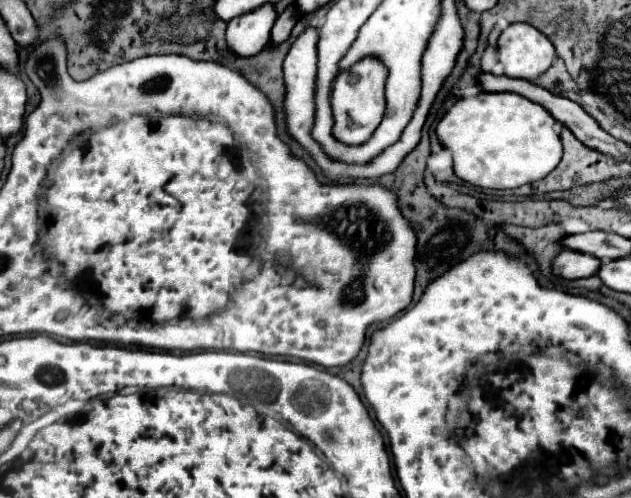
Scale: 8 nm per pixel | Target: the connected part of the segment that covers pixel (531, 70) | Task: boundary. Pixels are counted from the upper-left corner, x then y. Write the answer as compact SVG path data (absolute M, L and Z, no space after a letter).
M526 22L510 24L500 34L498 54L506 76L530 82L542 76L556 58L552 42Z

